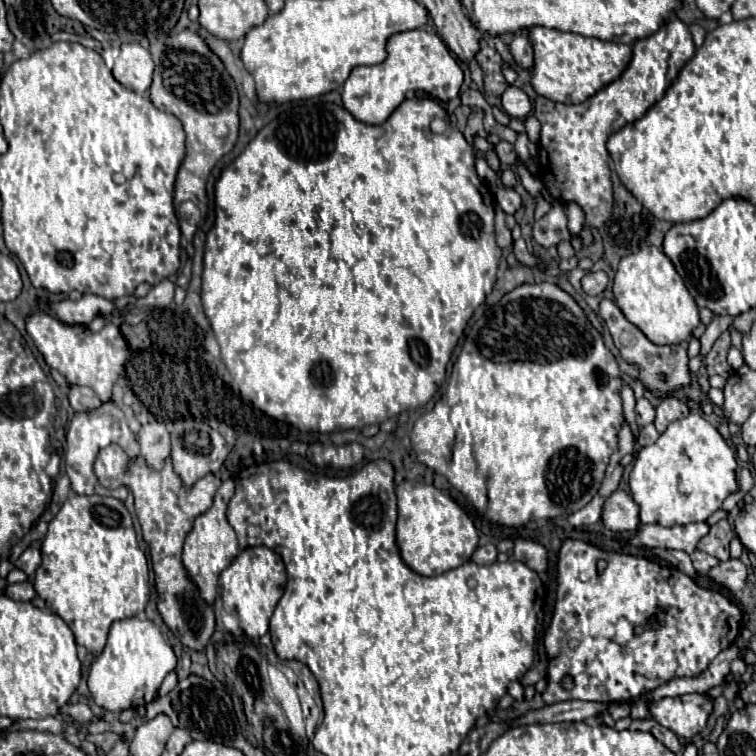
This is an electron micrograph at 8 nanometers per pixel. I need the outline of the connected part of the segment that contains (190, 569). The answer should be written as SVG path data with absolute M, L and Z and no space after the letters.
M226 480L218 488L218 492L216 492L212 508L208 512L204 512L202 516L196 518L192 532L186 536L186 542L184 542L182 564L184 564L190 580L198 586L200 596L204 598L204 602L208 606L214 604L220 572L230 564L230 556L236 556L238 554L236 532L234 532L234 528L230 528L230 524L226 520L226 506L228 506L228 502L230 502L232 496L234 496L234 482L232 480Z

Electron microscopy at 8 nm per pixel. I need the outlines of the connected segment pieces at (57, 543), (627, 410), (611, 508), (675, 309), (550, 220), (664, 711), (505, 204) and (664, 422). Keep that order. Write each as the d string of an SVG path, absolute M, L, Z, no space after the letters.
M70 496L54 520L48 524L46 538L42 542L42 563L34 588L40 598L46 600L48 608L58 614L74 632L76 642L92 654L100 654L106 646L106 636L114 620L136 616L142 612L150 598L148 588L148 560L138 546L136 532L132 526L132 516L122 500L112 496Z
M624 384L622 388L622 402L624 402L624 416L626 416L626 422L630 424L632 432L638 434L638 426L634 424L634 394L630 390L630 386Z
M618 488L604 504L604 514L602 520L606 524L606 528L610 528L612 532L624 532L624 530L634 530L640 524L638 518L638 510L640 506L634 502L634 498Z
M646 246L620 260L614 278L614 298L622 314L654 344L680 344L688 340L700 324L698 306L684 286L684 280L678 276L672 260L656 246Z
M554 204L546 216L532 224L532 236L544 248L558 246L564 236L570 236L566 228L566 216L560 204Z
M686 694L652 702L650 714L664 728L680 738L692 738L706 728L712 714L712 702L704 694Z
M499 186L494 191L496 206L507 215L514 215L522 207L522 198L514 188Z
M668 396L668 398L664 398L664 400L658 404L658 408L656 408L654 426L656 426L658 432L664 432L670 422L688 416L688 412L690 412L690 410L688 410L688 406L686 406L682 400L678 400L676 396Z

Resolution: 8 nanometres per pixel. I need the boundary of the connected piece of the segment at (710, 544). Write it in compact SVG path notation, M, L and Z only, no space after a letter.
M720 520L712 526L712 530L698 542L698 550L718 558L718 560L730 560L730 540L734 532L728 524L728 520Z

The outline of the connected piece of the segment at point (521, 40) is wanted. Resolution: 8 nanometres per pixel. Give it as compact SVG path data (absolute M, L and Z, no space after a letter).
M516 34L512 44L510 44L510 52L514 56L514 62L516 66L520 68L526 68L528 72L532 70L534 66L534 54L532 54L532 46L530 46L530 40L526 34Z

